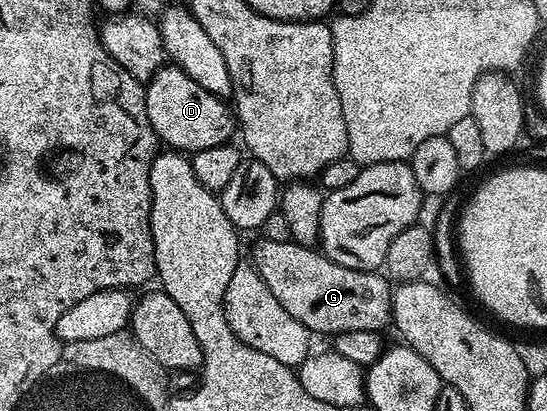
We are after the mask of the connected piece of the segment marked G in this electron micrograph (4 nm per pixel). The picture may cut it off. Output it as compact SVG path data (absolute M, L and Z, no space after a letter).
M263 239L259 243L260 245L249 257L250 264L254 265L257 275L261 275L265 287L269 287L273 299L277 299L277 303L281 303L281 307L285 307L285 311L289 311L289 315L293 315L293 319L297 319L297 323L304 325L312 334L334 335L345 331L365 331L366 329L379 331L382 330L383 324L391 321L393 289L382 272L366 273L349 267L341 267L312 246L297 245L292 240L271 242Z

